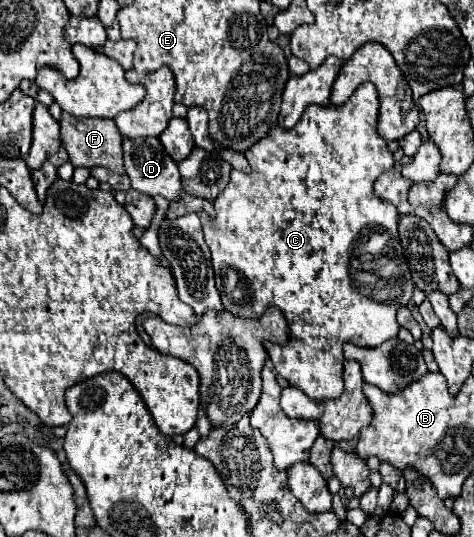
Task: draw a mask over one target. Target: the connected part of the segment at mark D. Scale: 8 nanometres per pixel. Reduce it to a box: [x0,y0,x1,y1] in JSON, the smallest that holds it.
[124,137,182,201]

